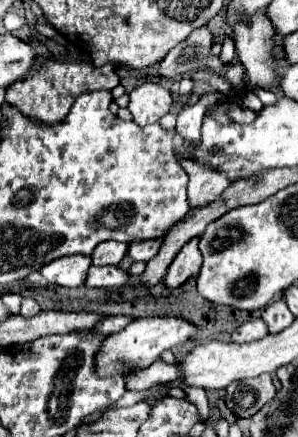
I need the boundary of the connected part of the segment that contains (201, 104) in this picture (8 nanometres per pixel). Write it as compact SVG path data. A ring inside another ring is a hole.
M204 93L200 95L198 103L192 107L186 107L180 111L178 115L178 123L176 123L176 133L190 145L198 145L200 143L200 127L202 127L202 119L204 113L210 105L218 103L220 95L218 93Z

